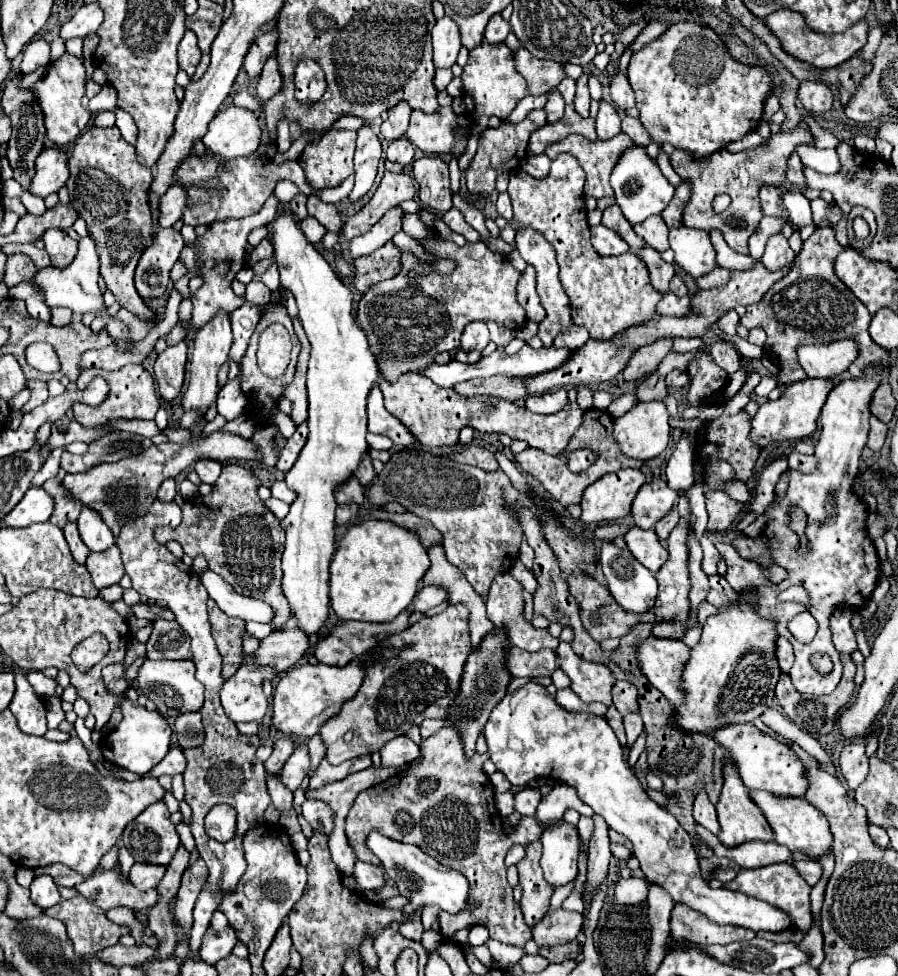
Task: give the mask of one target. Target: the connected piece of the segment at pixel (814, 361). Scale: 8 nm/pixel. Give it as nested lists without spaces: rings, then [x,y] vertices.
[[[838,340],[832,344],[808,344],[798,348],[798,362],[808,378],[832,378],[848,370],[858,348],[854,340]]]

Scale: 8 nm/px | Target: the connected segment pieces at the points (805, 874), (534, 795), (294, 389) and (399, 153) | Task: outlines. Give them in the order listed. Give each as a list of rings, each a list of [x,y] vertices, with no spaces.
[[[812,860],[812,862],[792,862],[792,864],[796,866],[796,870],[802,874],[802,878],[810,886],[814,886],[820,880],[820,876],[822,876],[822,864],[816,862],[816,860]]]
[[[524,788],[524,790],[520,790],[520,792],[514,796],[516,810],[518,810],[522,816],[534,816],[540,798],[542,798],[542,796],[540,796],[540,790],[538,790],[538,788]]]
[[[292,318],[292,322],[294,322],[294,332],[296,332],[296,336],[298,336],[302,348],[296,364],[294,382],[286,386],[283,397],[288,398],[292,403],[292,414],[290,414],[292,420],[294,420],[296,424],[302,424],[302,422],[306,420],[306,416],[308,416],[306,375],[311,345],[308,344],[308,338],[304,336],[304,328],[300,328],[300,320],[298,320],[298,318]]]
[[[406,138],[394,140],[386,148],[386,160],[400,162],[402,166],[406,166],[406,164],[410,164],[414,160],[414,146]]]

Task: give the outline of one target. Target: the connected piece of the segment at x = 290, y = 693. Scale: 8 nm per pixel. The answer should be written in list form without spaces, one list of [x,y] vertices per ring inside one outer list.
[[[366,654],[352,660],[344,668],[324,666],[324,664],[318,664],[318,666],[300,664],[300,666],[290,668],[280,678],[274,690],[274,698],[272,698],[272,706],[274,706],[272,724],[276,726],[276,730],[288,738],[312,738],[314,734],[318,734],[320,724],[328,720],[330,716],[334,716],[340,710],[340,706],[348,698],[352,698],[356,690],[360,688],[362,678],[364,678],[364,668],[362,668],[364,658]]]

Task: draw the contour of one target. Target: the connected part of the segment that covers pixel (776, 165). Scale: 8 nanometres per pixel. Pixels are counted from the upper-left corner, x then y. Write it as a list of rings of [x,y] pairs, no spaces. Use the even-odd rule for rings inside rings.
[[[796,128],[790,132],[778,132],[770,136],[770,140],[764,146],[744,150],[738,154],[720,150],[720,152],[714,152],[712,156],[706,156],[704,160],[696,160],[690,152],[674,150],[670,154],[670,164],[674,166],[680,178],[692,180],[692,196],[684,208],[684,224],[704,232],[718,228],[722,230],[724,240],[734,252],[748,254],[748,236],[752,236],[752,232],[756,230],[756,224],[760,224],[764,216],[760,208],[758,188],[762,184],[782,184],[786,174],[786,160],[798,144],[812,144],[812,132],[802,128]],[[716,194],[728,194],[732,198],[728,210],[724,210],[722,214],[716,214],[712,210],[712,200]]]

